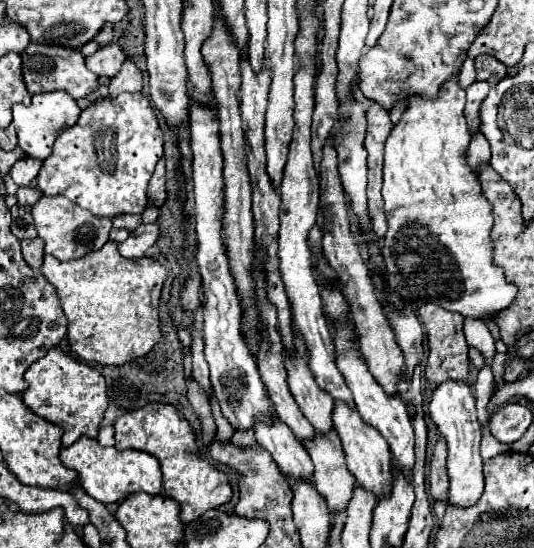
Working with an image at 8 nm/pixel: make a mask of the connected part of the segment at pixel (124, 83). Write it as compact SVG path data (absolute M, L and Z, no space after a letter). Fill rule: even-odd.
M125 61L121 71L109 83L109 95L111 97L117 97L117 95L121 95L125 91L129 91L129 93L137 91L139 93L141 89L143 89L143 75L135 67L133 61Z

